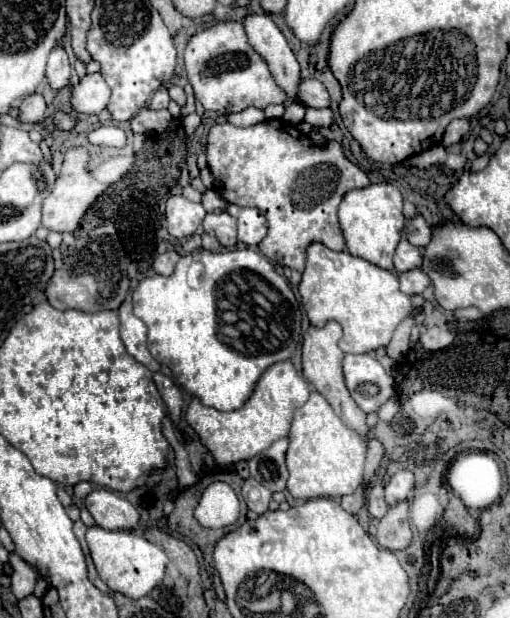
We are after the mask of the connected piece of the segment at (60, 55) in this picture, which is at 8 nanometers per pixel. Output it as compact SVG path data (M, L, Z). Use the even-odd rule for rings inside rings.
M59 43L53 47L53 53L49 55L47 79L49 79L53 89L61 89L69 83L69 75L71 75L71 63L69 63L69 57L67 57L63 43Z

